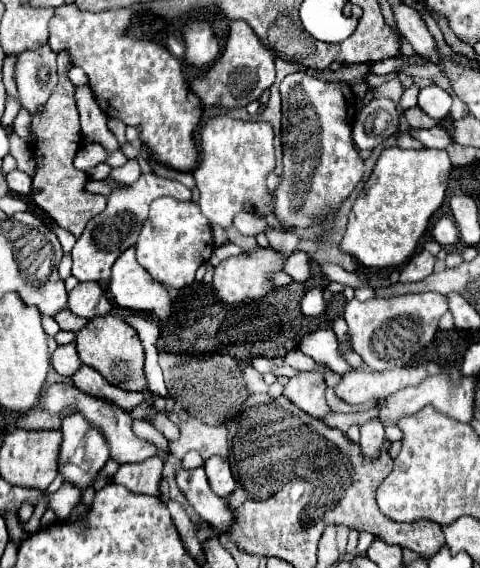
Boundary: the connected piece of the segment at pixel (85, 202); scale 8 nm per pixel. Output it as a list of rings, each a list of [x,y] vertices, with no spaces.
[[[58,54],[58,74],[60,82],[54,88],[50,100],[46,102],[46,108],[42,114],[36,114],[32,118],[32,128],[38,134],[38,144],[34,148],[34,156],[38,162],[38,172],[32,182],[32,200],[48,212],[58,226],[70,230],[74,236],[80,236],[84,226],[90,218],[100,214],[106,206],[106,198],[102,194],[90,194],[84,190],[84,184],[88,182],[86,172],[76,170],[72,166],[72,160],[80,148],[80,116],[74,100],[74,86],[68,80],[70,70],[70,58],[68,54]]]

